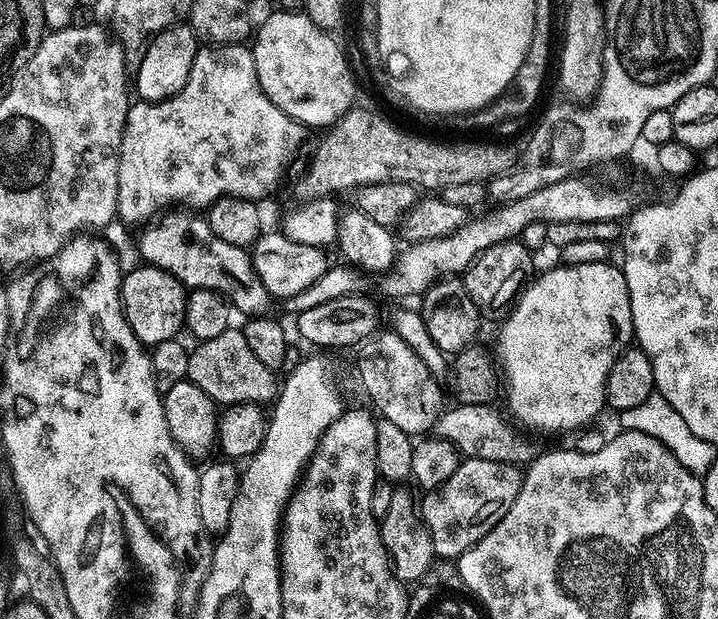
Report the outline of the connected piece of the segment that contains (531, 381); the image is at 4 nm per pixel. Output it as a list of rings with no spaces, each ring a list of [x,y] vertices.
[[[612,262],[564,264],[559,267],[541,276],[539,273],[503,317],[498,360],[506,373],[506,392],[508,388],[508,404],[512,407],[513,417],[522,418],[534,428],[575,433],[591,425],[595,421],[592,419],[600,411],[605,411],[606,378],[617,358],[633,343],[630,290],[623,271],[617,265],[615,268]]]

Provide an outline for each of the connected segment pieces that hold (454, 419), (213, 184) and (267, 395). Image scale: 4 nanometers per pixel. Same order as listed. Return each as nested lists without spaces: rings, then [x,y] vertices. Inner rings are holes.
[[[457,403],[455,407],[445,407],[440,413],[434,432],[444,440],[449,440],[459,450],[461,457],[517,466],[527,465],[536,459],[538,448],[535,448],[526,437],[519,436],[515,426],[511,424],[513,421],[507,415],[504,417],[496,406]]]
[[[247,43],[201,47],[183,90],[168,100],[136,102],[128,109],[118,158],[119,219],[143,225],[171,209],[171,204],[185,204],[188,210],[207,210],[222,196],[263,201],[263,196],[279,186],[288,160],[299,154],[304,132],[305,125],[274,106],[262,90]]]
[[[230,326],[218,338],[201,340],[188,353],[187,379],[198,385],[203,392],[220,406],[233,404],[259,404],[268,406],[278,396],[277,373],[269,370],[253,354],[246,343],[243,331]]]

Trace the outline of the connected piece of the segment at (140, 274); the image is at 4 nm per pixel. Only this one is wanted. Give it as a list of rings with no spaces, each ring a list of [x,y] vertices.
[[[139,266],[133,272],[125,271],[120,282],[120,301],[124,307],[126,322],[130,322],[130,330],[145,346],[158,342],[175,340],[185,327],[184,315],[188,292],[178,278],[174,278],[166,270],[151,266]]]

